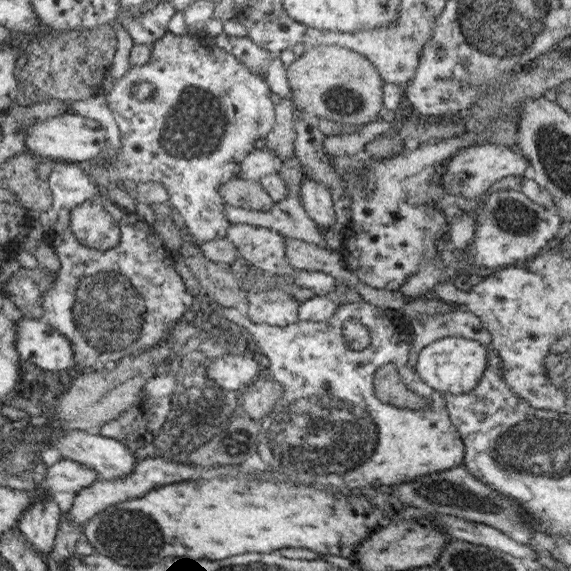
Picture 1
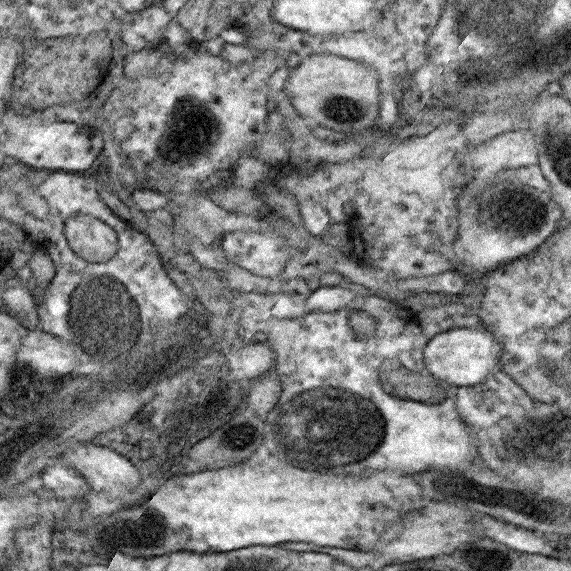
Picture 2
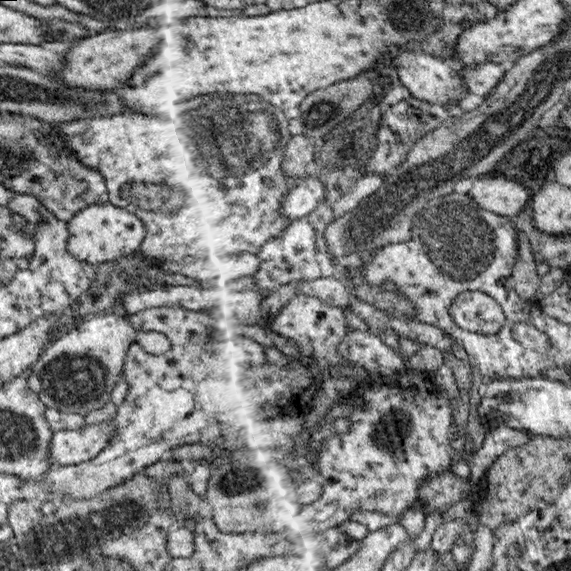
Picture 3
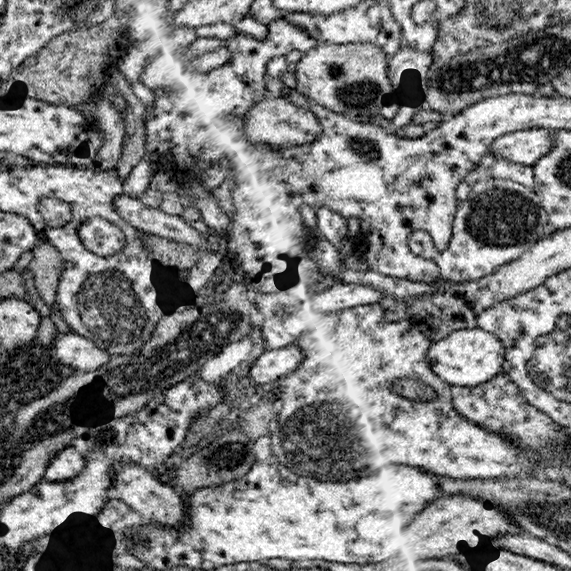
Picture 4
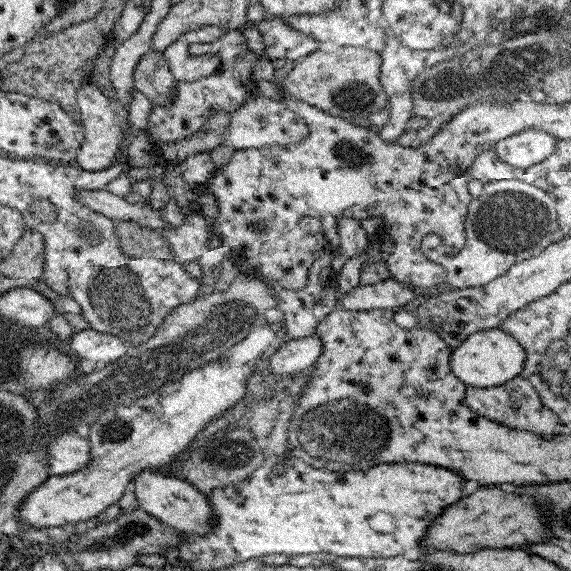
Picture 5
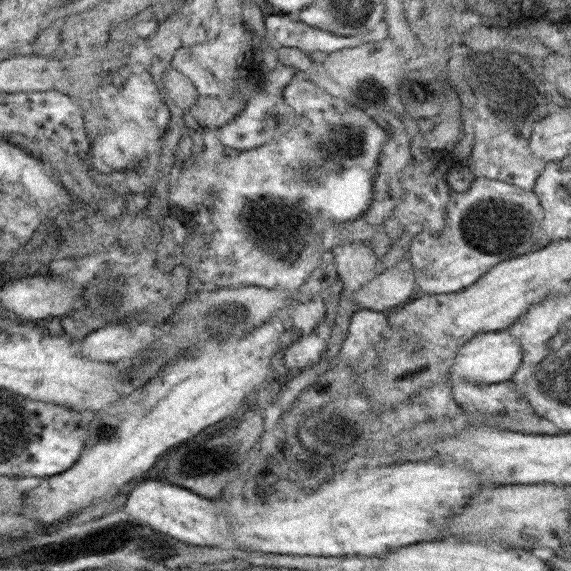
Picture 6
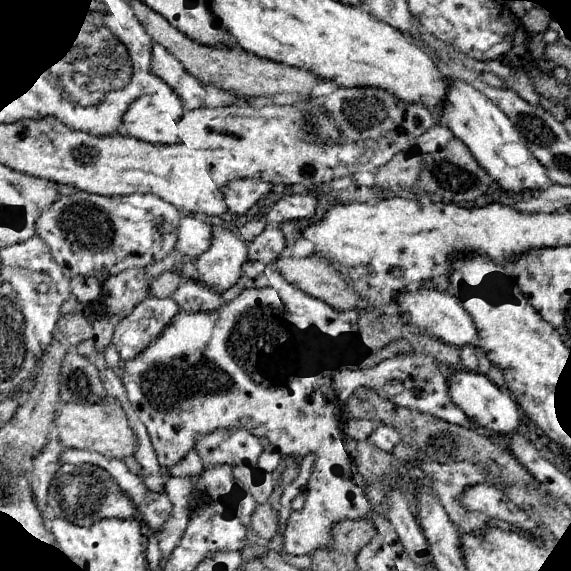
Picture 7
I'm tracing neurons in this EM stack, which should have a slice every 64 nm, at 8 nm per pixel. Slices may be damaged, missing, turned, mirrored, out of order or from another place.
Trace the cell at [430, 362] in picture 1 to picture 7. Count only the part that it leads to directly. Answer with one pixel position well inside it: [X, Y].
[156, 119]

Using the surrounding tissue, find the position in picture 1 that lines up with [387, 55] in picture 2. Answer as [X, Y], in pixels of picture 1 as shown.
[392, 47]

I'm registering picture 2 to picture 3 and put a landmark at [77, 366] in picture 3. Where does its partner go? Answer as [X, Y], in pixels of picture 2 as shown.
[507, 226]

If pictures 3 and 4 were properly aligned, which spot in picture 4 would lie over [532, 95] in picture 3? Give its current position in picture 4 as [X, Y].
[21, 447]

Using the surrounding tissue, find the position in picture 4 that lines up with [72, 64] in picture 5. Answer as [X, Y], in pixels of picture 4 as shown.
[85, 67]

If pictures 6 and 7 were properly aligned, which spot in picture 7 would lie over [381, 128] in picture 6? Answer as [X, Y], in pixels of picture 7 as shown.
[123, 372]

